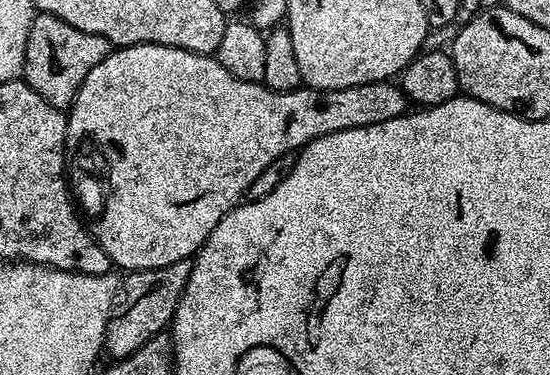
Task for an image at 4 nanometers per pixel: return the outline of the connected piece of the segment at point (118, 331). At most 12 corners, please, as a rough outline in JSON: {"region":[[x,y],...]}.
{"region":[[191,261],[136,269],[107,324],[106,356],[118,359],[170,326]]}

